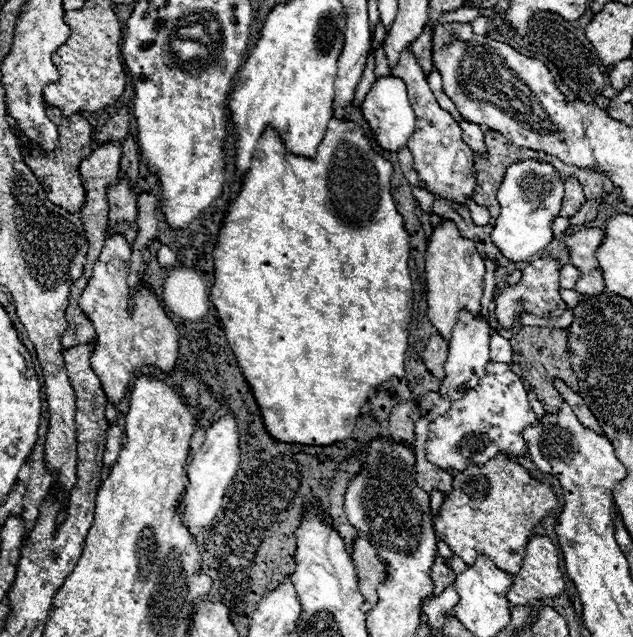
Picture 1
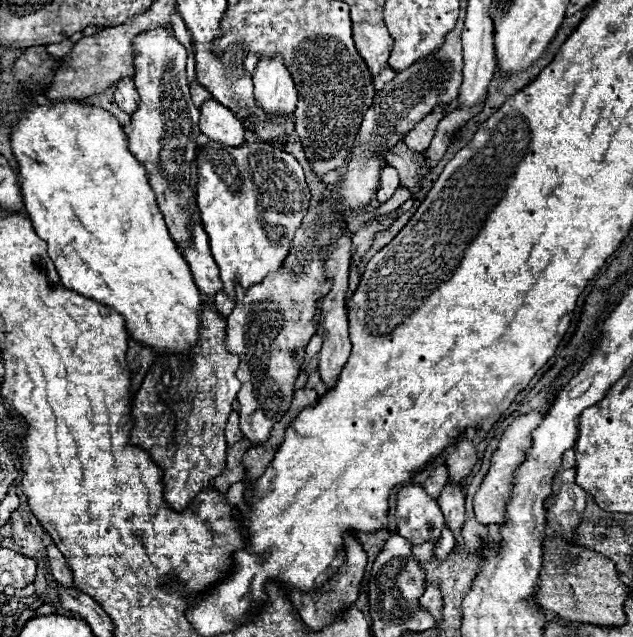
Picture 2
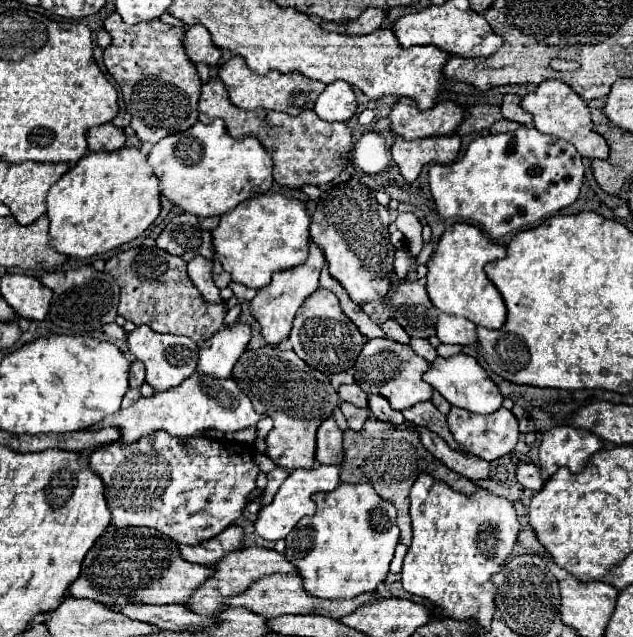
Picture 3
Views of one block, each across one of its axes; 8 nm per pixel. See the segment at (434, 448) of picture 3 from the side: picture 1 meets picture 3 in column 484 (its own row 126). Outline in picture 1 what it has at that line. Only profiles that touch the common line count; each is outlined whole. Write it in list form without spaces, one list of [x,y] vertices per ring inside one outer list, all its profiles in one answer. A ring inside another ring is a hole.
[[[462,120],[460,126],[462,126],[462,138],[464,138],[464,142],[468,142],[472,154],[474,156],[486,154],[486,144],[484,144],[482,128],[478,124],[472,124],[472,122],[466,122],[466,120]]]

